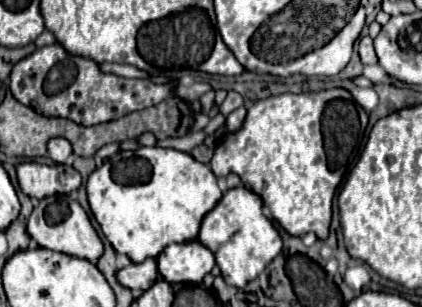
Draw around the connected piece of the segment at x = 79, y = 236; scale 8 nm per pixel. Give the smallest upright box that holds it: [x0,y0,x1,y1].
[28,198,102,264]

